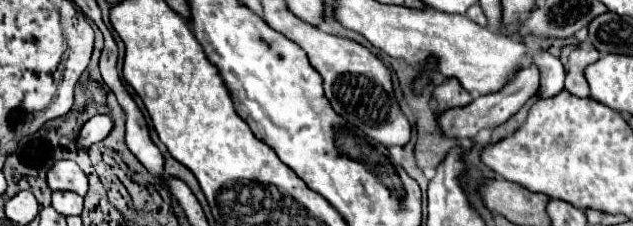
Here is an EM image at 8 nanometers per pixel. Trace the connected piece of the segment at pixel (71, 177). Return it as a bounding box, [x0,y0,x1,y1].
[47,161,87,195]

